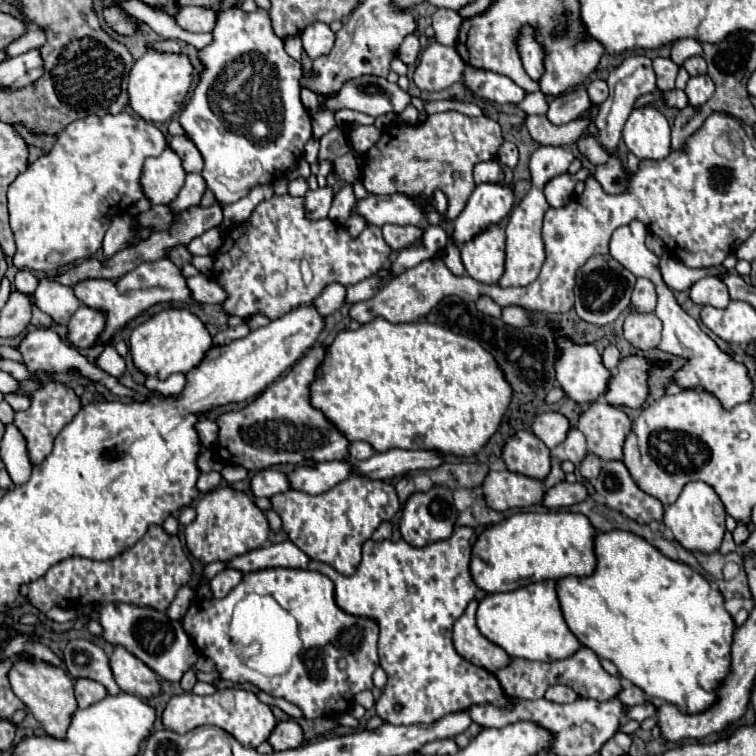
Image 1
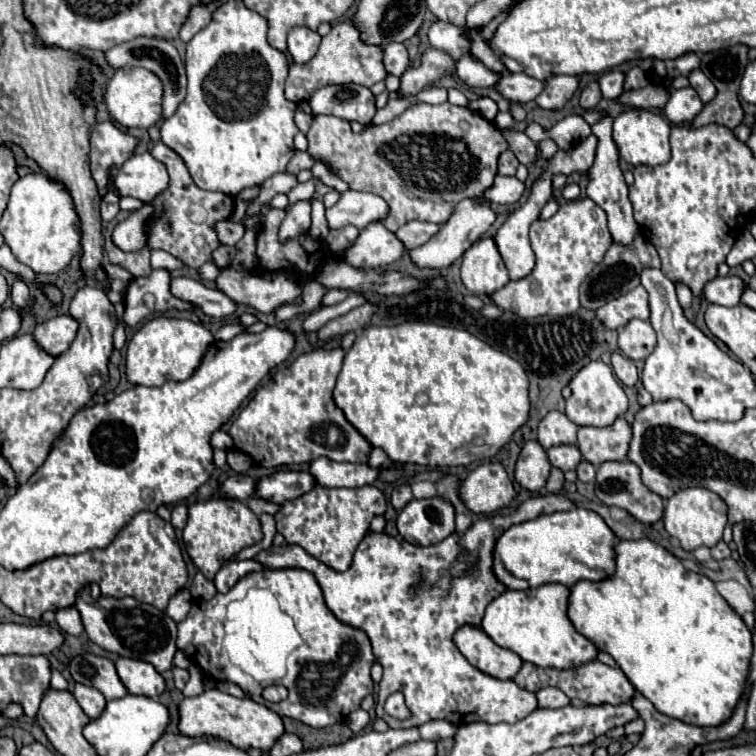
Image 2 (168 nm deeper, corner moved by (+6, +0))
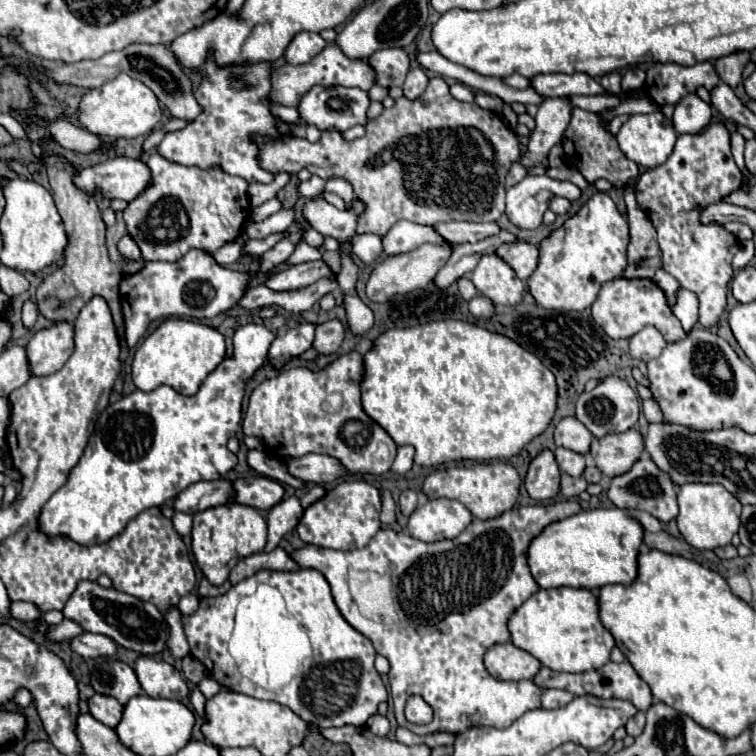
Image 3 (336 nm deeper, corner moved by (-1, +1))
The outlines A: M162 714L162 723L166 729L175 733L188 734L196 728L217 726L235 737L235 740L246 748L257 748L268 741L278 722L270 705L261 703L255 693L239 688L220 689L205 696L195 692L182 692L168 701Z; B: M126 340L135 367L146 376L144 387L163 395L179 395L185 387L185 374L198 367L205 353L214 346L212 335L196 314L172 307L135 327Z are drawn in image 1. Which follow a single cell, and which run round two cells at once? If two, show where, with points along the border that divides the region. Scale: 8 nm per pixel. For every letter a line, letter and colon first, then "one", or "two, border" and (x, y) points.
A: one
B: two, border (184, 374), (181, 372), (173, 373), (163, 379), (149, 375), (146, 376)

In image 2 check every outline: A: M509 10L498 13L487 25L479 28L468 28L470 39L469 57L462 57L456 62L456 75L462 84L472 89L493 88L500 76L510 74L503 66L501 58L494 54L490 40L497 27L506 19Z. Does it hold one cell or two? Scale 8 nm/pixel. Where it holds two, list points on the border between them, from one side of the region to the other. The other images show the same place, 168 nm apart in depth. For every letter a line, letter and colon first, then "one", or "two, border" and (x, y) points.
A: two, border (469, 57), (474, 57), (499, 76)

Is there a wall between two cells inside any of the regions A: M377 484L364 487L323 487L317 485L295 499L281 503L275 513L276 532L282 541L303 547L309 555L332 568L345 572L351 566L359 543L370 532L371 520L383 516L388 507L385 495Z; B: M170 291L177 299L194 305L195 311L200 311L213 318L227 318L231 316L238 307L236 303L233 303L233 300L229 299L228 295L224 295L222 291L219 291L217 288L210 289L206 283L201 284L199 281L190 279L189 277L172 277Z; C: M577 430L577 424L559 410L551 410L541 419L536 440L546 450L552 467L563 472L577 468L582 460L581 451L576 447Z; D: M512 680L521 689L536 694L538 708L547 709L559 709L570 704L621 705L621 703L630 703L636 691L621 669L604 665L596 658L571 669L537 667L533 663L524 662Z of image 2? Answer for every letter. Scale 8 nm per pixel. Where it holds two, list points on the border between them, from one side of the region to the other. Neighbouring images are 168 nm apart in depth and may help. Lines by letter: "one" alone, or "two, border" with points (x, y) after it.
A: one
B: one
C: two, border (575, 444), (554, 444), (545, 449)
D: two, border (535, 693), (543, 686), (556, 686), (572, 703)

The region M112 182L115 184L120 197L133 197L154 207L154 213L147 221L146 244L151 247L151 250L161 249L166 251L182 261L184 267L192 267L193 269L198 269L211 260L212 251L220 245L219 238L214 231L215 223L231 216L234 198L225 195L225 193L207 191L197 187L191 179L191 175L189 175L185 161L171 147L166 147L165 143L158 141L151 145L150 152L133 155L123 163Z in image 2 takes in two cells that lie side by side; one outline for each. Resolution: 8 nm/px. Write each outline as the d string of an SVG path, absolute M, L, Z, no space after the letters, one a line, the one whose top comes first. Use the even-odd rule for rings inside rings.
M158 141L151 145L150 155L157 161L164 163L170 177L169 187L161 195L151 201L154 213L147 221L146 244L152 249L166 251L182 261L184 267L198 269L211 260L212 251L219 247L214 226L217 221L231 216L234 207L234 198L225 193L207 191L195 185L185 161L171 147Z
M144 152L127 159L112 182L120 197L133 197L151 204L169 187L170 177L164 163L153 158L150 152Z

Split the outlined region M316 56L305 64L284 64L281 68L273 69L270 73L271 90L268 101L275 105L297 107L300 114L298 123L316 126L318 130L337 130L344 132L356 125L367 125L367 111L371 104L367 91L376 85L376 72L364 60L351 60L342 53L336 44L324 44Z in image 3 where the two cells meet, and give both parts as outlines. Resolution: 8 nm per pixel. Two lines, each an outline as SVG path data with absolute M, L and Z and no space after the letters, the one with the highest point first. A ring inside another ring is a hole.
M324 44L324 50L320 48L316 56L305 64L284 64L281 68L273 69L270 73L271 90L268 93L268 101L275 105L297 107L300 98L312 88L312 86L345 86L360 88L368 91L376 85L376 72L364 60L351 60L342 53L336 44Z
M312 86L298 103L302 125L316 126L318 130L337 130L344 132L356 125L367 125L367 111L371 104L367 91L345 86Z

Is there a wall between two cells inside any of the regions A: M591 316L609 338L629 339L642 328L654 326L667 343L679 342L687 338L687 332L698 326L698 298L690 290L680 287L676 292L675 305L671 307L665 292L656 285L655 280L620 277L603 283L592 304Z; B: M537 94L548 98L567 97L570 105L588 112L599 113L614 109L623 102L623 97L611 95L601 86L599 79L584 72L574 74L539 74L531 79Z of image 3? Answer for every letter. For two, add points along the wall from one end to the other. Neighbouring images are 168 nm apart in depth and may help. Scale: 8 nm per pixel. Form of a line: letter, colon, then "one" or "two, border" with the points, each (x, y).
A: two, border (672, 307), (673, 314), (686, 332)
B: two, border (609, 94), (573, 94), (567, 97)

